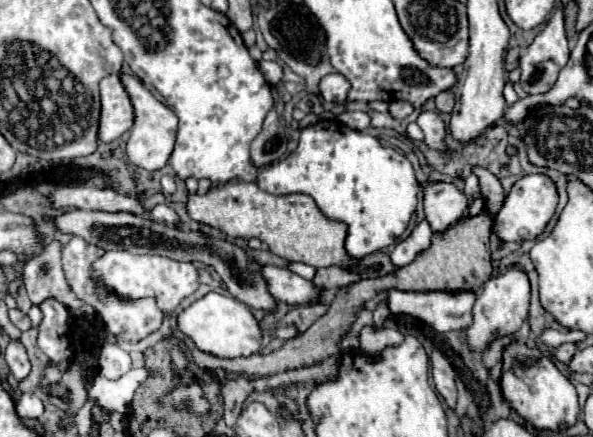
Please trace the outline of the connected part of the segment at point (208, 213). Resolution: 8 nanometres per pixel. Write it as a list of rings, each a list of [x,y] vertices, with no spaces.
[[[228,182],[224,186],[212,186],[204,196],[190,194],[186,202],[186,212],[192,220],[208,224],[230,238],[258,238],[268,244],[270,252],[286,260],[296,260],[318,266],[350,266],[354,260],[346,256],[344,236],[346,226],[334,220],[326,220],[314,200],[306,194],[274,196],[262,192],[254,182]]]

